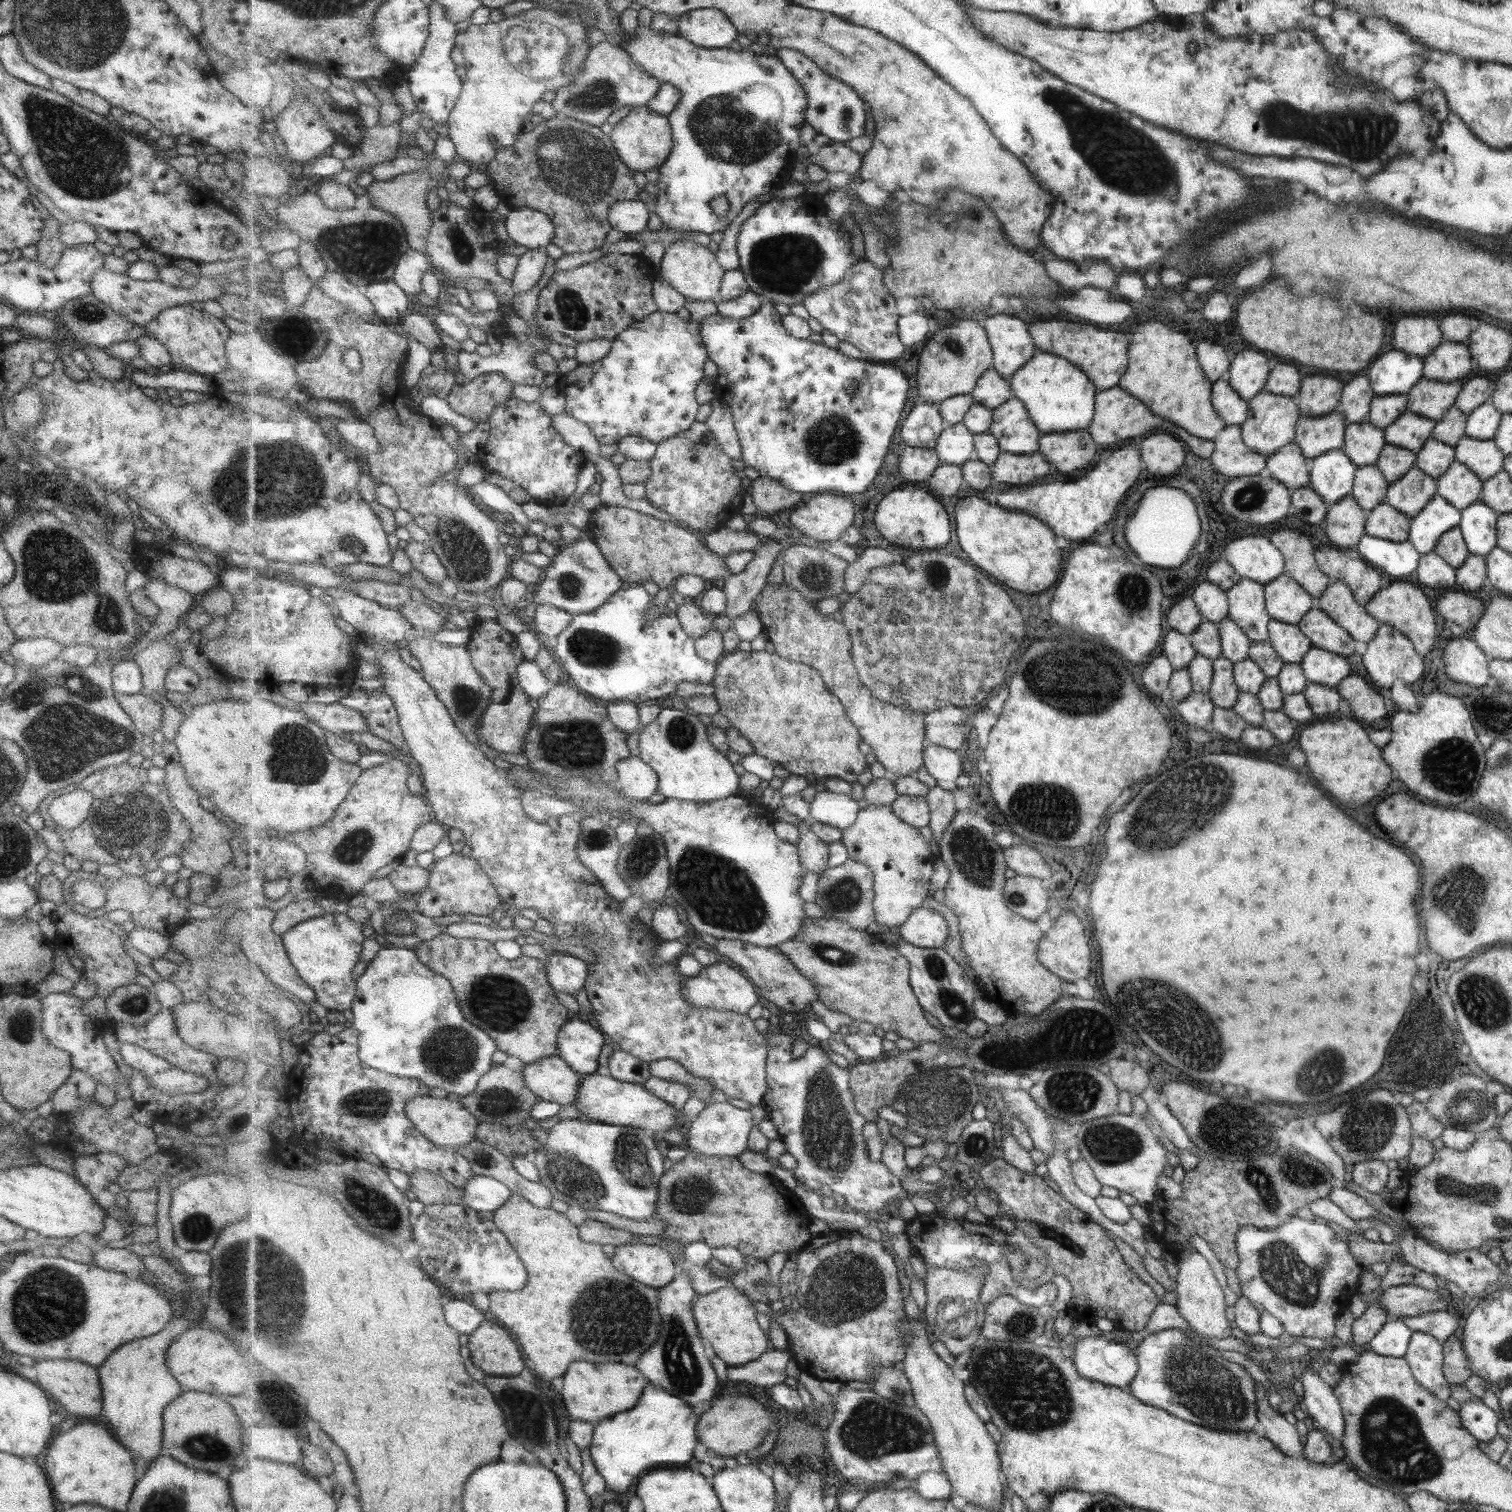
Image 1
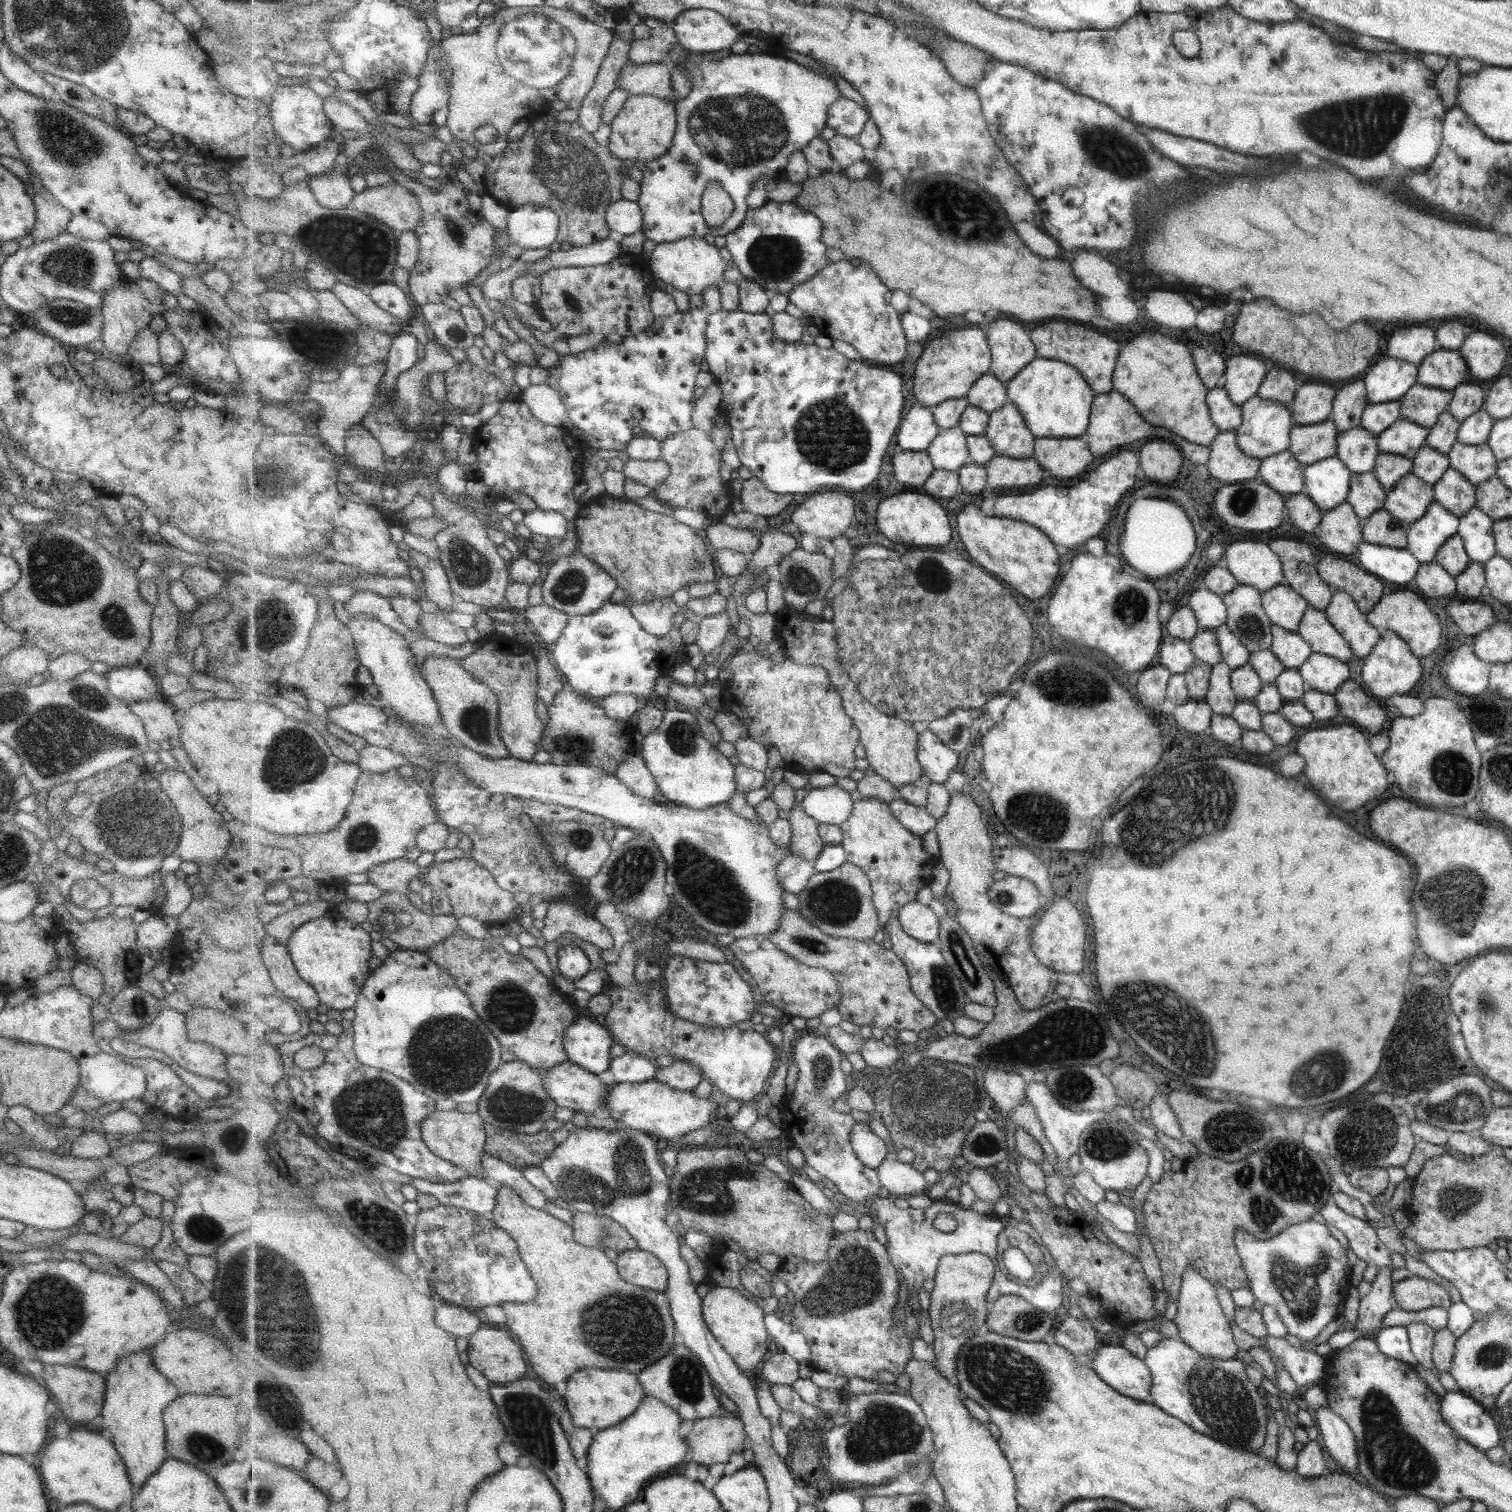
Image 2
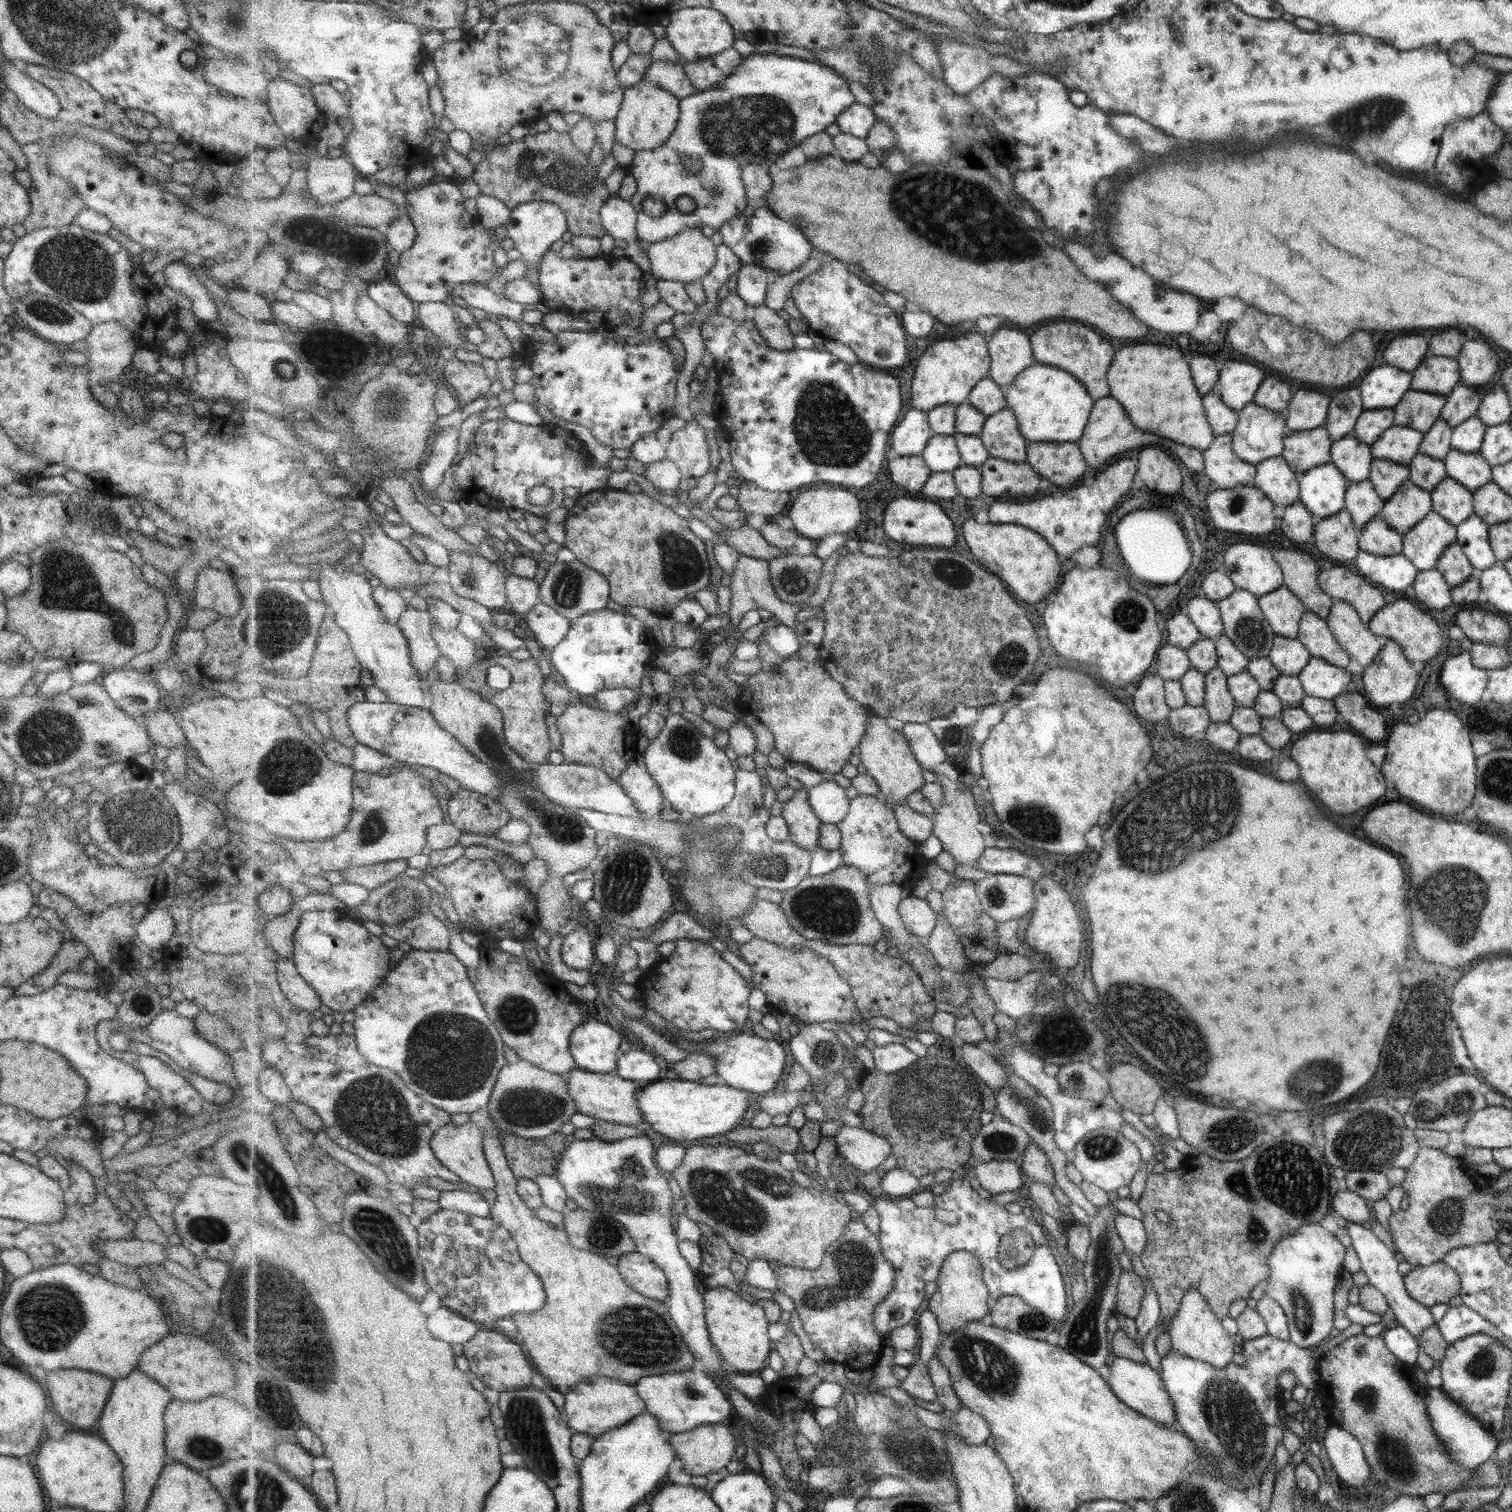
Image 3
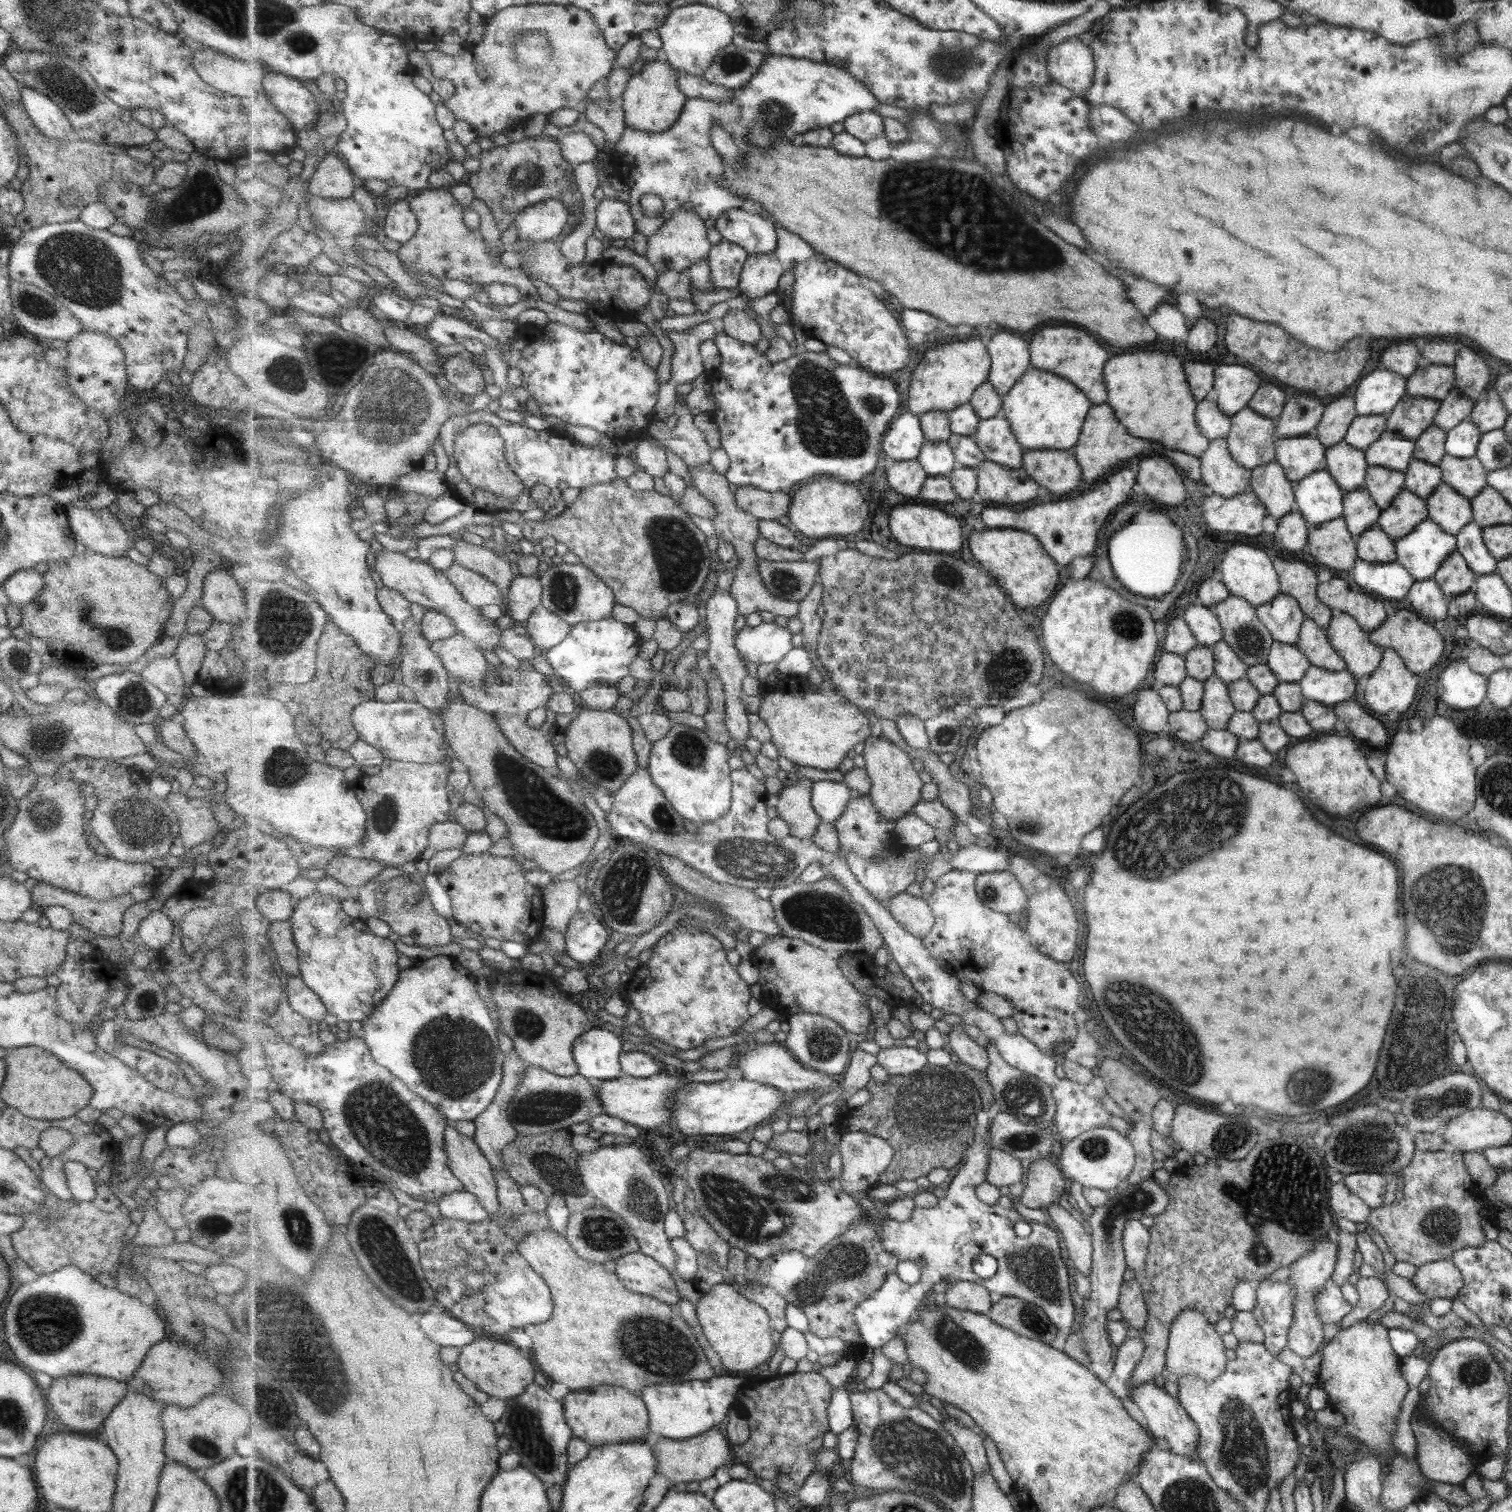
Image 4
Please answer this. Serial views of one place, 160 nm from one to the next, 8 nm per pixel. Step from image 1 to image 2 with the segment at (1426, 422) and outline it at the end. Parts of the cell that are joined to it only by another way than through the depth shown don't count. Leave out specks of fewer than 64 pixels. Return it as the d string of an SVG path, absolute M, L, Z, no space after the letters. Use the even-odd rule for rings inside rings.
M1399 418L1376 436L1379 452L1403 455L1405 458L1413 459L1425 444L1429 433L1429 427L1411 422L1409 419Z

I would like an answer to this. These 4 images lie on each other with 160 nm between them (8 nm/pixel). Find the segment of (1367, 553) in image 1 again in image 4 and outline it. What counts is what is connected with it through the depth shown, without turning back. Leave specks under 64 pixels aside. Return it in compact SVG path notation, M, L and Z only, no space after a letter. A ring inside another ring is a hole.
M1365 559L1356 560L1347 573L1349 579L1371 596L1391 600L1405 598L1415 581L1406 568L1397 561L1372 563Z

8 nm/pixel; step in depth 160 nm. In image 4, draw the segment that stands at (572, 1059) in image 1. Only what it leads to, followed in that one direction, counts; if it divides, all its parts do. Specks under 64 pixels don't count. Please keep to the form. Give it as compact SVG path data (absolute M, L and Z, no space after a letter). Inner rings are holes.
M596 1023L591 1030L575 1039L574 1059L579 1067L578 1074L603 1081L619 1078L624 1074L620 1062L623 1054L623 1041L624 1037L621 1036L619 1030Z

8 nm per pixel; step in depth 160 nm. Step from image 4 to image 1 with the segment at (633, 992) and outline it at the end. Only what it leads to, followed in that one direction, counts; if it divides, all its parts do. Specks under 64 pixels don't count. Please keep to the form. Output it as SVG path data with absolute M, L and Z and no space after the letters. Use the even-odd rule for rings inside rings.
M724 963L702 967L694 977L687 977L683 981L683 994L691 1006L697 1008L711 1008L726 1010L747 1015L752 1006L759 1004L759 994L755 990L756 985L745 978L739 970L731 968Z

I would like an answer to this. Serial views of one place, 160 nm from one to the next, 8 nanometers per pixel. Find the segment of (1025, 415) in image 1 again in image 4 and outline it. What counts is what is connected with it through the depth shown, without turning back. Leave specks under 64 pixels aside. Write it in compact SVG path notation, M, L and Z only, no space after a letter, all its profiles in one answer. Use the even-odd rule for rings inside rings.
M1007 417L982 419L974 437L987 459L1016 469L1024 466L1025 449Z

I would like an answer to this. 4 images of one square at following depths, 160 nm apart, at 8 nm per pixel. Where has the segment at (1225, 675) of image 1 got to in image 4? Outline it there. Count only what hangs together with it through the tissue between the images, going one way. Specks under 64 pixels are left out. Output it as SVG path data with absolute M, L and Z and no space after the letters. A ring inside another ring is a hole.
M1215 673L1204 680L1201 707L1198 712L1208 728L1213 730L1225 729L1234 715L1235 710L1226 683Z

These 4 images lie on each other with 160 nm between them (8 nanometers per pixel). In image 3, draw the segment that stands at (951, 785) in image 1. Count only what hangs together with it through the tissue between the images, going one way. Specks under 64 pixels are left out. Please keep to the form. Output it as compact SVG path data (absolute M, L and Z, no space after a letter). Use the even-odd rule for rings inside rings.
M907 723L902 732L924 768L931 771L948 760L945 748L927 724Z

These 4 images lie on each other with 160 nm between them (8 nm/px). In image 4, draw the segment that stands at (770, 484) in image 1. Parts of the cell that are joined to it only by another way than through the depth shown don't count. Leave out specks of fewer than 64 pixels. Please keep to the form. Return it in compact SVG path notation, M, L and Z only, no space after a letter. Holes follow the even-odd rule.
M738 487L736 501L741 509L759 520L778 520L788 514L792 498L783 491L769 492L757 487Z

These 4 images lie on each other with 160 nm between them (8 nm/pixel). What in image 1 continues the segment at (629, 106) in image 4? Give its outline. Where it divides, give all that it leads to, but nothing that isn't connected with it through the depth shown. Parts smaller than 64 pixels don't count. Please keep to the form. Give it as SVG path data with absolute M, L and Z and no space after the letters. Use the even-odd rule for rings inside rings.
M646 106L633 108L632 113L622 120L610 134L623 162L635 172L658 169L670 157L674 149L674 134L670 119Z

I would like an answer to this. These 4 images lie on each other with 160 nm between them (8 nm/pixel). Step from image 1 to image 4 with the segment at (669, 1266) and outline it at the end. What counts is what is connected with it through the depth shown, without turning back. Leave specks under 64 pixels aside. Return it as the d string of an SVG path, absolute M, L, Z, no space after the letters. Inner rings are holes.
M635 1252L623 1256L615 1263L618 1277L629 1290L667 1304L677 1304L682 1300L670 1270L659 1265L651 1256Z

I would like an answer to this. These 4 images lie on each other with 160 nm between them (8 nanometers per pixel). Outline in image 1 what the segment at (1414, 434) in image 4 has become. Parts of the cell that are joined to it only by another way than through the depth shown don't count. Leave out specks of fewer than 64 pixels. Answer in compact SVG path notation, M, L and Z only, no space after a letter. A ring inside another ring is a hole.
M1422 378L1406 393L1407 410L1436 422L1454 404L1462 390L1461 381L1436 381Z

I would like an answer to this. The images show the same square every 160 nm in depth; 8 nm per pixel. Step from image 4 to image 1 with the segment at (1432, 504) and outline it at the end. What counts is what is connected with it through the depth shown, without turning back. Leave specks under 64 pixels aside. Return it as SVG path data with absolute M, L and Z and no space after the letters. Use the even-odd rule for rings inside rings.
M1454 461L1437 479L1437 495L1462 511L1481 497L1482 481L1463 463Z

